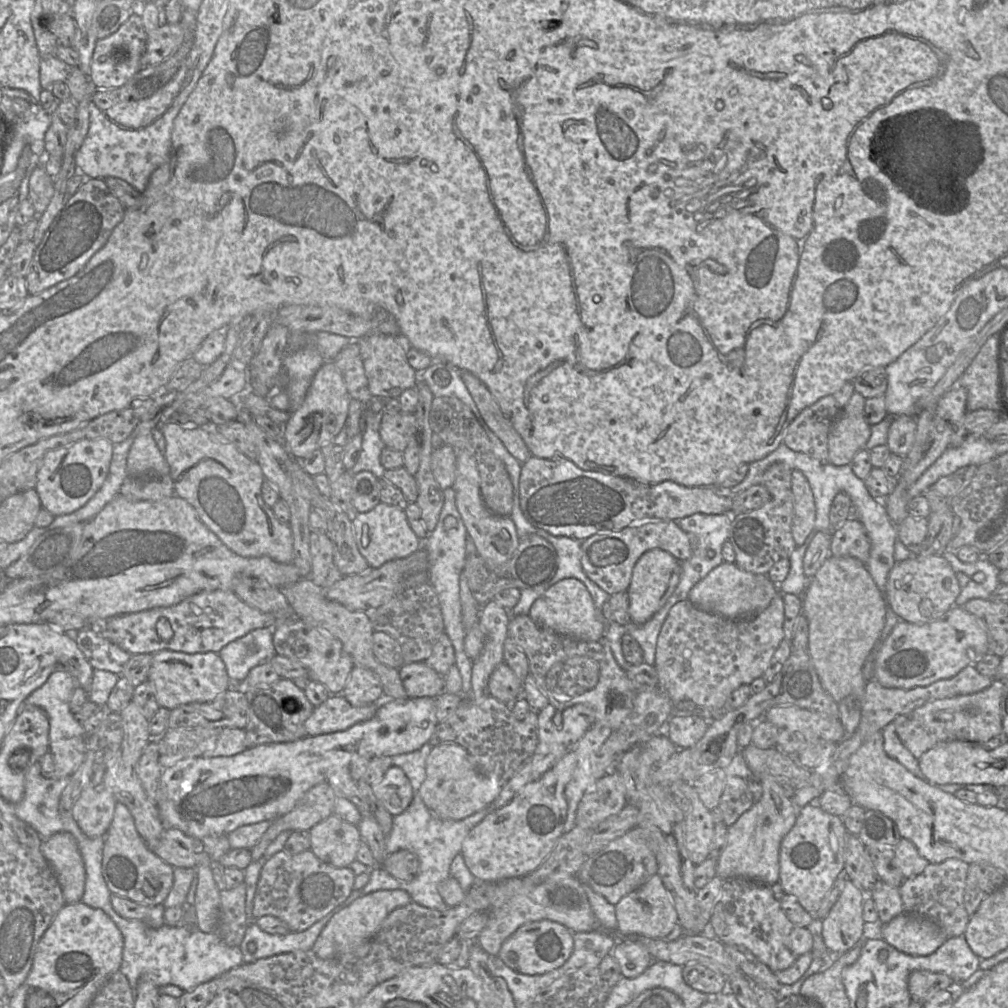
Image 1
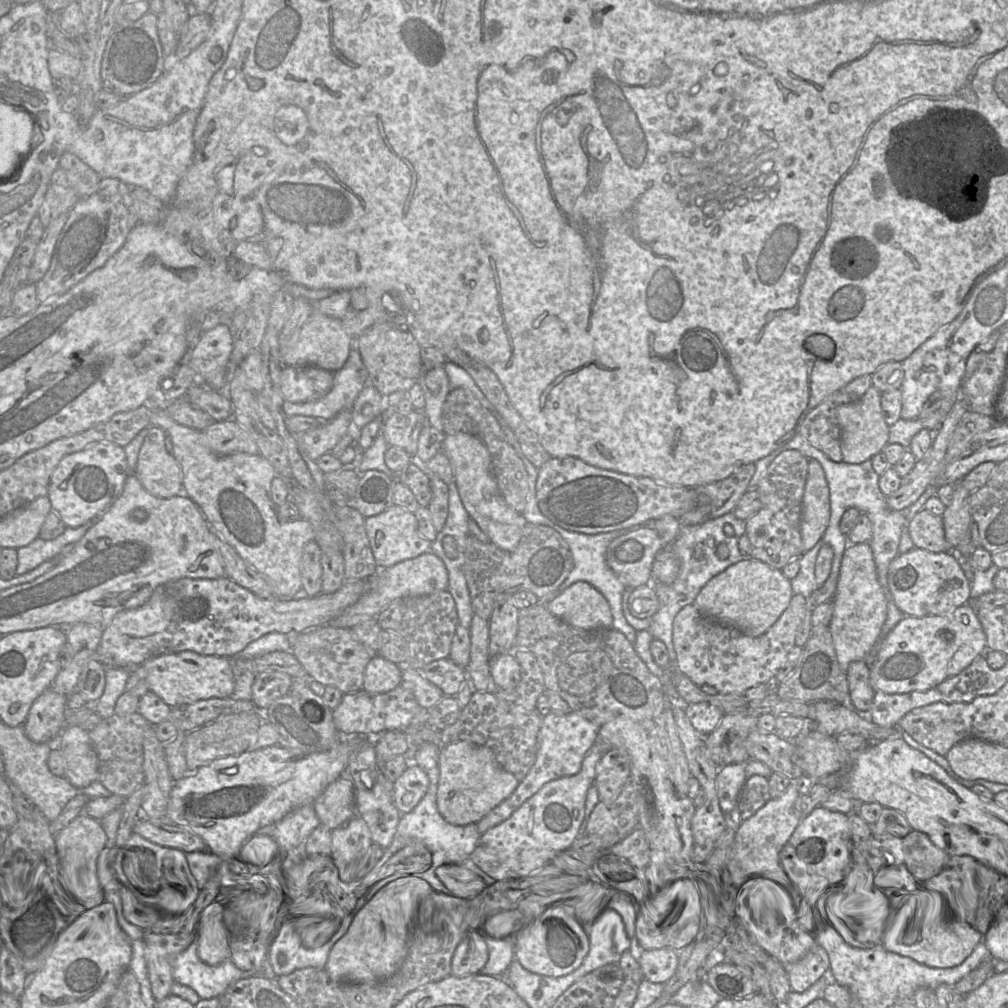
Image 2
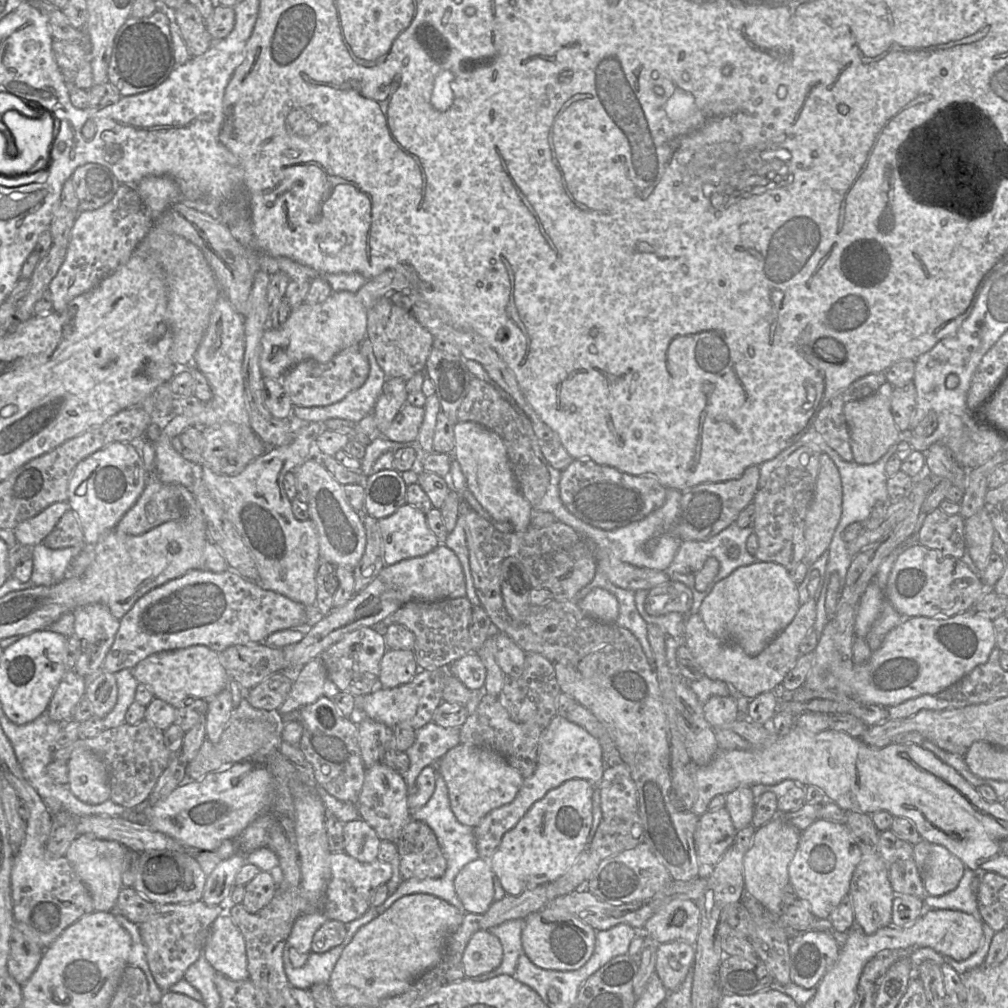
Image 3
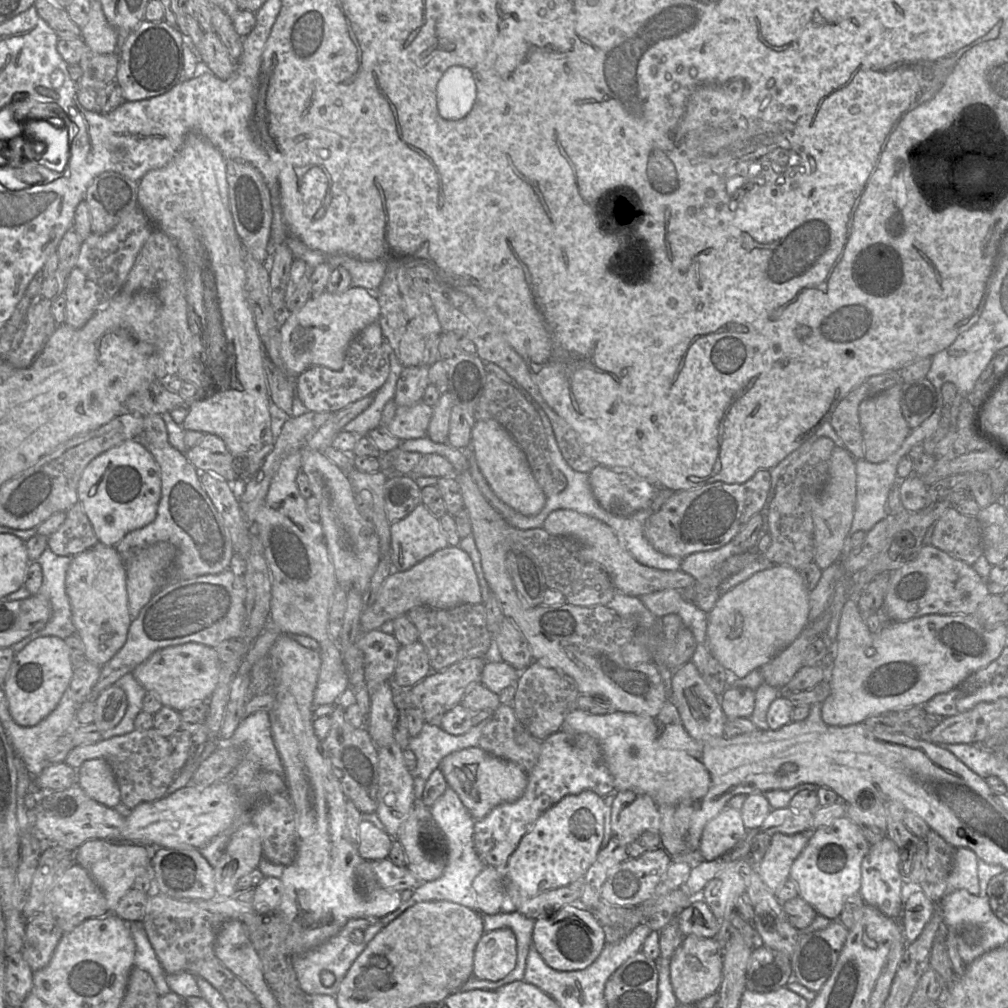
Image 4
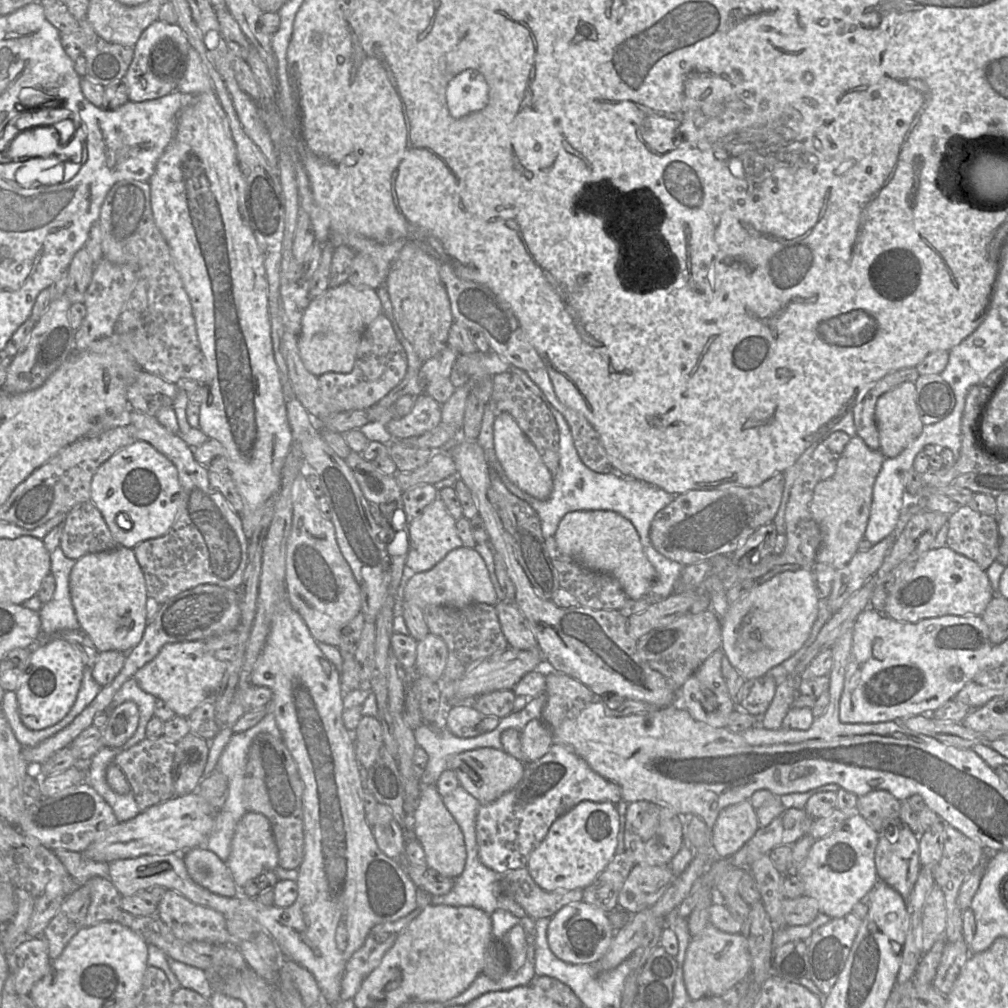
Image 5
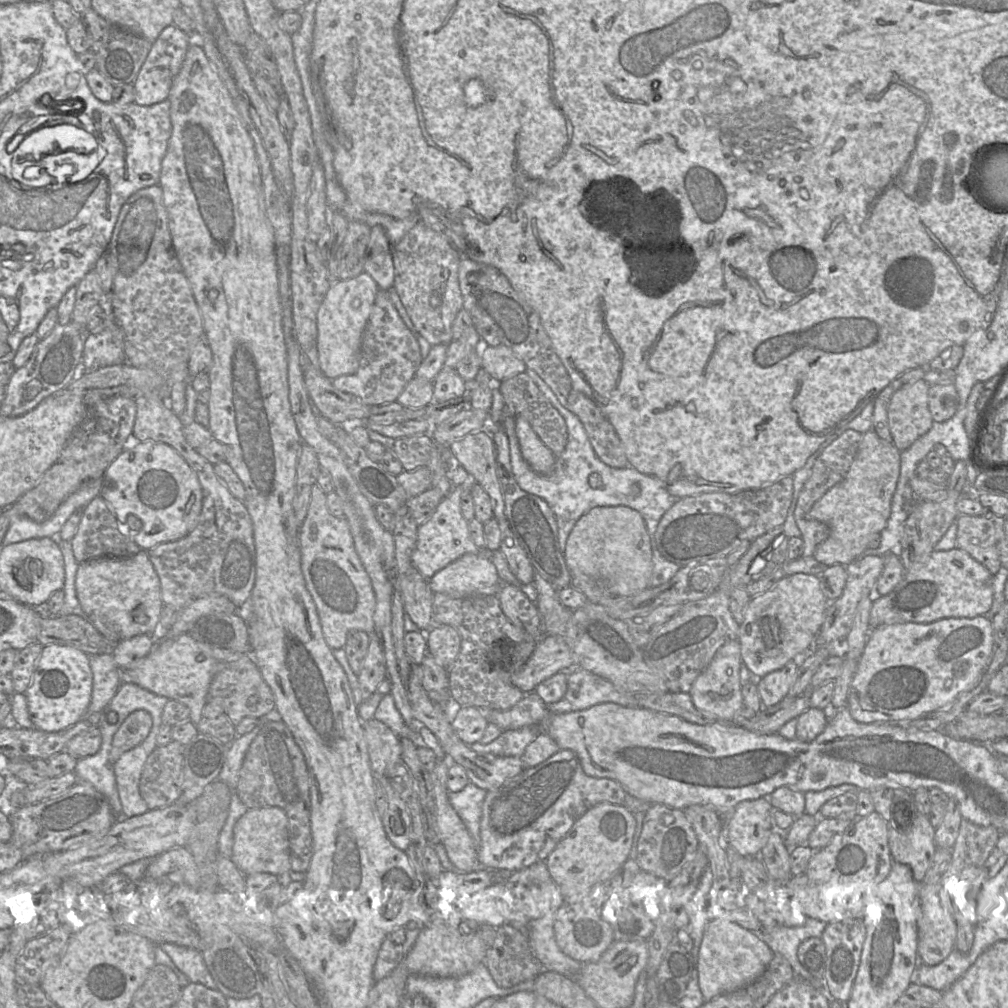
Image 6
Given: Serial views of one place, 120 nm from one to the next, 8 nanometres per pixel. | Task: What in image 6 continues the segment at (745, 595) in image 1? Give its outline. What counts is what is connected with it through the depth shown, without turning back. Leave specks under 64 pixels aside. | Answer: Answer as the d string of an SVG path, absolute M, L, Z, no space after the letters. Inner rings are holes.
M804 573L785 576L770 590L751 598L744 612L737 639L741 646L742 664L760 678L781 669L796 655L808 650L821 629L829 603L821 590L818 577Z

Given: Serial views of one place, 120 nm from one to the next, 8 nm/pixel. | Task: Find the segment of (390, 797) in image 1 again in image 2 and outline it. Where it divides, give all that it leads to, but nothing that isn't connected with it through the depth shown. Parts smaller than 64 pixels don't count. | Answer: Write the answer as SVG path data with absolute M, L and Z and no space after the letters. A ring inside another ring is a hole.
M407 760L407 765L392 788L393 802L401 814L411 812L422 800L429 786L427 774L414 761Z

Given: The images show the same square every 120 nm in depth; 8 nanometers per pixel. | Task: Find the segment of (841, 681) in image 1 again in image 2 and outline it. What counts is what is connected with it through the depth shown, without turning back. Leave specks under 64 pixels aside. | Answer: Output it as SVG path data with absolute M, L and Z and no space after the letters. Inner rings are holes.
M869 543L849 545L846 549L840 568L836 592L832 598L834 611L830 622L830 632L833 638L838 661L843 669L852 662L864 660L879 638L880 631L887 617L886 596L878 581L873 553Z

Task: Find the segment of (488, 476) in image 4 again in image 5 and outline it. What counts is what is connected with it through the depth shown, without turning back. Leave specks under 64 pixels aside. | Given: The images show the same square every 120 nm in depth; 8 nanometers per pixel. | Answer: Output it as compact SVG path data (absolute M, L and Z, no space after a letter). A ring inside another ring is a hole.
M508 413L496 416L493 425L493 441L496 460L503 474L520 490L538 499L549 498L554 478L542 461L537 449Z

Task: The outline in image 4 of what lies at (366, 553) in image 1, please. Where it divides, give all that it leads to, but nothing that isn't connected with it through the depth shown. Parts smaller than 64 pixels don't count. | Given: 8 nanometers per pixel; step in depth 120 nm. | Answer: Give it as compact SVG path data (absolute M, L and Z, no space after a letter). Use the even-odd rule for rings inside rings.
M419 504L404 519L391 524L390 562L395 571L405 571L424 560L436 551L449 546L439 518L423 504Z

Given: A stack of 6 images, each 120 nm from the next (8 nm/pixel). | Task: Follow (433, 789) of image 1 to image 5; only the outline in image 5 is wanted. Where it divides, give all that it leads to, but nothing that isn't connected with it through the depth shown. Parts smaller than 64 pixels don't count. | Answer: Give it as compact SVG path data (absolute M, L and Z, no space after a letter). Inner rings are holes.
M485 747L454 755L448 762L447 769L453 770L459 785L475 797L481 805L485 805L516 787L523 777L525 766L523 762L502 749Z

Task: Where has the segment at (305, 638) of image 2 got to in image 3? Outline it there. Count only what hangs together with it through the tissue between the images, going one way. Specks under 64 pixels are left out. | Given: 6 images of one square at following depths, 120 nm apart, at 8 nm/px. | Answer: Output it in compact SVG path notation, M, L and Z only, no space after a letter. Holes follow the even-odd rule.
M362 627L346 634L324 651L320 658L327 669L328 679L340 691L362 697L379 687L380 662L387 650L384 635L373 627Z

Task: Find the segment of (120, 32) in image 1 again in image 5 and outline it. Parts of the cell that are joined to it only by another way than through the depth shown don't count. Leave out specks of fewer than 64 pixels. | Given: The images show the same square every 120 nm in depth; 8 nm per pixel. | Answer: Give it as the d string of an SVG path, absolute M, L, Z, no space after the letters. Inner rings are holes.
M160 20L149 25L134 45L133 60L123 78L131 102L142 102L166 96L176 90L185 71L190 45L177 24Z

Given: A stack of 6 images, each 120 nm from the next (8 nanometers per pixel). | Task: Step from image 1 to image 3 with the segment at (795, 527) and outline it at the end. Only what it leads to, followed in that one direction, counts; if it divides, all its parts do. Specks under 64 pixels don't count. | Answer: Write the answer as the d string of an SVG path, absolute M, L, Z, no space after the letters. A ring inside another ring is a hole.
M824 453L819 457L819 473L812 501L805 518L806 553L803 562L816 562L829 548L842 514L842 483L839 470L833 460Z

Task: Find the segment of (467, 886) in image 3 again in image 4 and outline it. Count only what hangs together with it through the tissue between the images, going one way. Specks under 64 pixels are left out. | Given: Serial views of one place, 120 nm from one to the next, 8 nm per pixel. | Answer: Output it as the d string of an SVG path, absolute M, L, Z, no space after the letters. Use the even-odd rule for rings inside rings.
M485 865L483 870L473 880L473 888L477 892L477 911L482 915L493 915L502 910L515 912L512 901L504 904L504 890L502 886L502 871L494 866Z

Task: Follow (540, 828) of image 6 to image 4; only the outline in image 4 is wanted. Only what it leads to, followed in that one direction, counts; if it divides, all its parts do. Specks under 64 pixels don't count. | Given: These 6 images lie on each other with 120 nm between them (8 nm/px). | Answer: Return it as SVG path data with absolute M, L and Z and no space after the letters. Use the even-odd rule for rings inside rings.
M561 729L540 741L540 754L536 765L527 774L523 794L513 802L496 806L482 819L475 820L473 837L477 854L486 865L504 871L510 855L537 819L564 797L583 791L592 791L601 797L613 794L616 791L613 776L594 738L587 734L571 736Z

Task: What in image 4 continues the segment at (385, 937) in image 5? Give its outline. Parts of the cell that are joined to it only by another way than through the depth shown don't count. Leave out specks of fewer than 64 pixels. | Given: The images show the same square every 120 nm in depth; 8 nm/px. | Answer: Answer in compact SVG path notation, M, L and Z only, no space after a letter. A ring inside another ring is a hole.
M405 891L403 893L404 900L400 907L382 917L382 918L352 918L341 929L342 931L335 938L334 936L321 944L320 946L300 955L294 955L292 958L293 969L296 974L298 986L303 994L306 996L312 995L326 995L335 996L339 990L339 986L348 970L363 952L368 943L391 921L396 919L408 907L414 905L416 902L411 898L412 891ZM325 972L330 972L335 976L335 982L331 986L325 986L322 983L322 975Z

